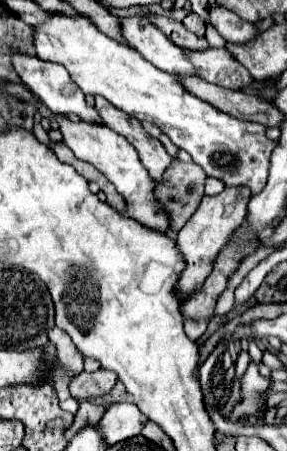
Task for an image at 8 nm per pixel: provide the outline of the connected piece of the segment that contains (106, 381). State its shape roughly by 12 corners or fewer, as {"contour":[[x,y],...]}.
{"contour":[[107,369],[83,371],[71,379],[77,401],[101,397],[117,375]]}

